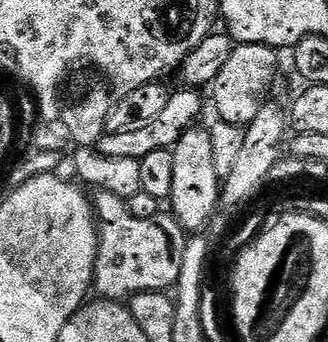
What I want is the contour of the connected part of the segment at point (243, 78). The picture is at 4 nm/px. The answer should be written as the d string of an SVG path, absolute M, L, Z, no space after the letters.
M265 44L235 45L229 61L217 79L211 84L213 101L222 121L229 125L246 127L257 117L259 111L268 102L268 97L279 69L278 50Z

